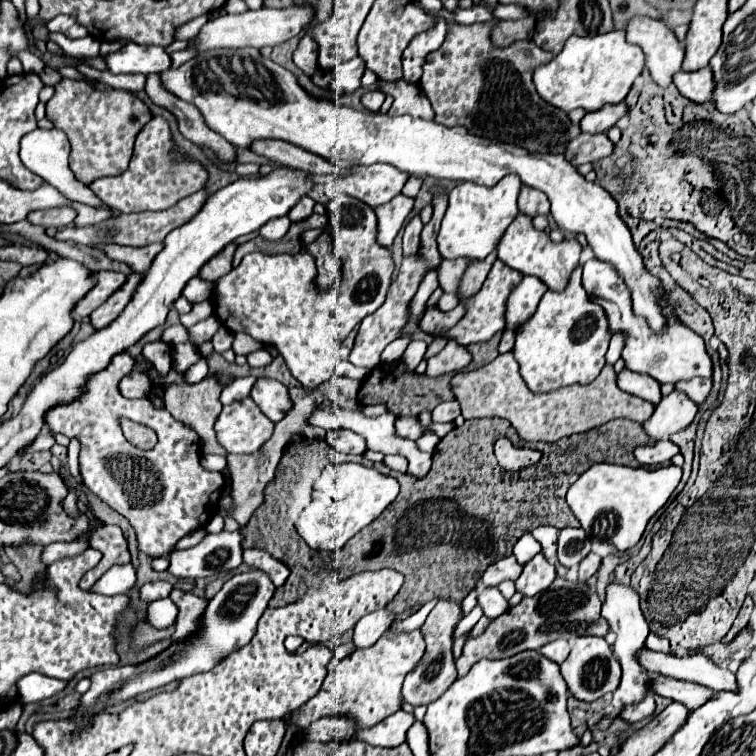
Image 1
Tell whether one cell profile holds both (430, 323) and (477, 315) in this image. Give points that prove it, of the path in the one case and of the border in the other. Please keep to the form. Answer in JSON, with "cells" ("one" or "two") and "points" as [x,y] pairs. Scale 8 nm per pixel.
{"cells":"two","points":[[430,334],[447,332],[462,320],[463,315],[466,315],[467,308],[461,302]]}

